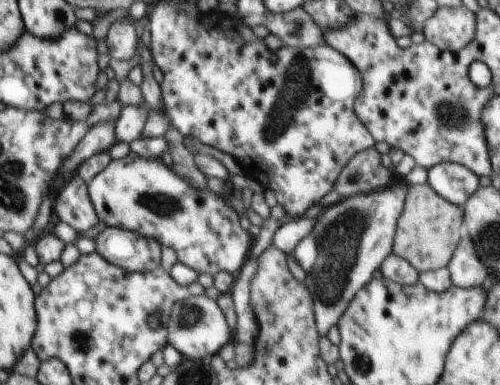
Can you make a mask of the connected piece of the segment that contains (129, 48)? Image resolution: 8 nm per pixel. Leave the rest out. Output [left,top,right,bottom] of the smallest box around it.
[106,19,139,61]

